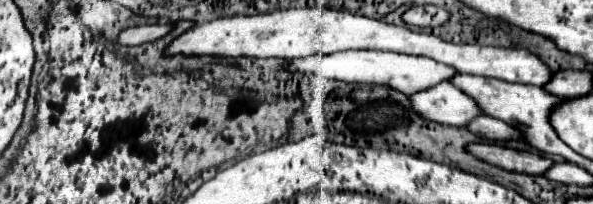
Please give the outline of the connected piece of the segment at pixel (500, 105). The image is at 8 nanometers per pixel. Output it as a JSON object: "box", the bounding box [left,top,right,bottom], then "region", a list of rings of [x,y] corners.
{"box":[451,73,565,155],"region":[[[463,73],[455,75],[451,79],[451,83],[455,87],[459,87],[463,93],[467,93],[469,97],[473,97],[479,103],[479,107],[483,109],[483,113],[497,117],[513,127],[519,127],[529,145],[533,145],[539,151],[551,153],[551,155],[555,155],[555,147],[557,147],[557,155],[559,155],[559,135],[555,133],[549,117],[551,117],[553,107],[557,107],[565,101],[563,97],[557,97],[557,95],[545,91],[543,87],[529,87],[529,85],[521,85],[521,83],[507,83],[507,81],[499,81],[499,79],[487,79],[487,77],[463,75]]]}

